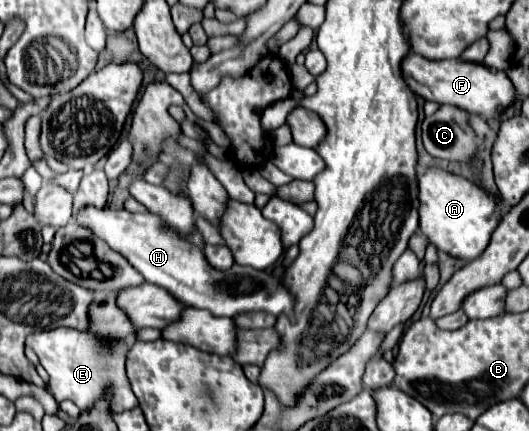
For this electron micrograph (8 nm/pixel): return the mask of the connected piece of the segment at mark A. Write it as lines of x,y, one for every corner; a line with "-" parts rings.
437,168
419,176
419,228
439,250
463,262
477,260
489,246
491,234
499,222
497,202
473,182

